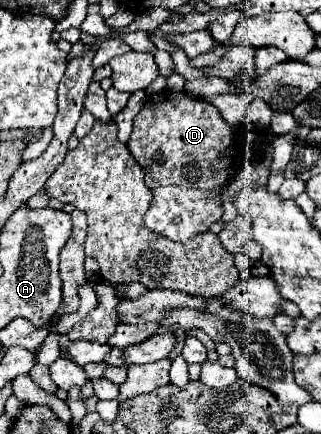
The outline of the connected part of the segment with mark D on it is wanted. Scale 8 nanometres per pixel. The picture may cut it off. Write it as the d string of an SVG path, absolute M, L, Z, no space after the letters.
M161 91L151 95L145 107L137 113L133 121L133 133L127 141L127 147L135 161L145 171L145 183L153 191L153 203L145 213L145 227L157 233L163 233L171 241L187 241L197 233L209 231L209 227L221 219L221 191L229 185L231 177L223 177L229 173L213 173L211 163L227 153L227 149L235 143L237 133L231 129L227 121L221 119L219 111L203 99L191 97L185 91Z

